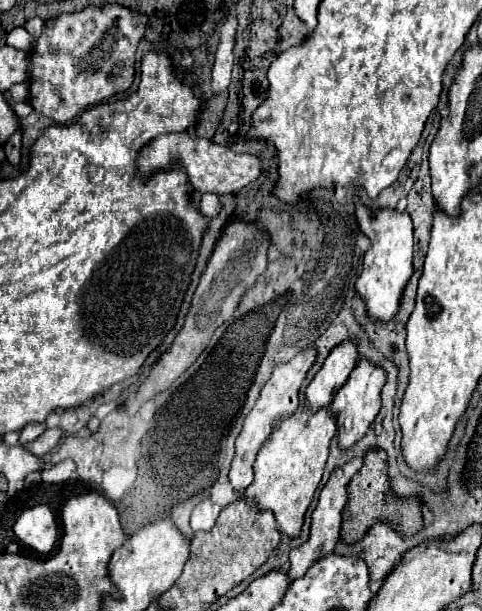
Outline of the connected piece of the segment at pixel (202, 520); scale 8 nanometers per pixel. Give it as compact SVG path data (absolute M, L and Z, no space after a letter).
M201 501L193 513L191 513L191 529L193 531L207 531L215 525L215 519L219 515L221 507L211 501Z

